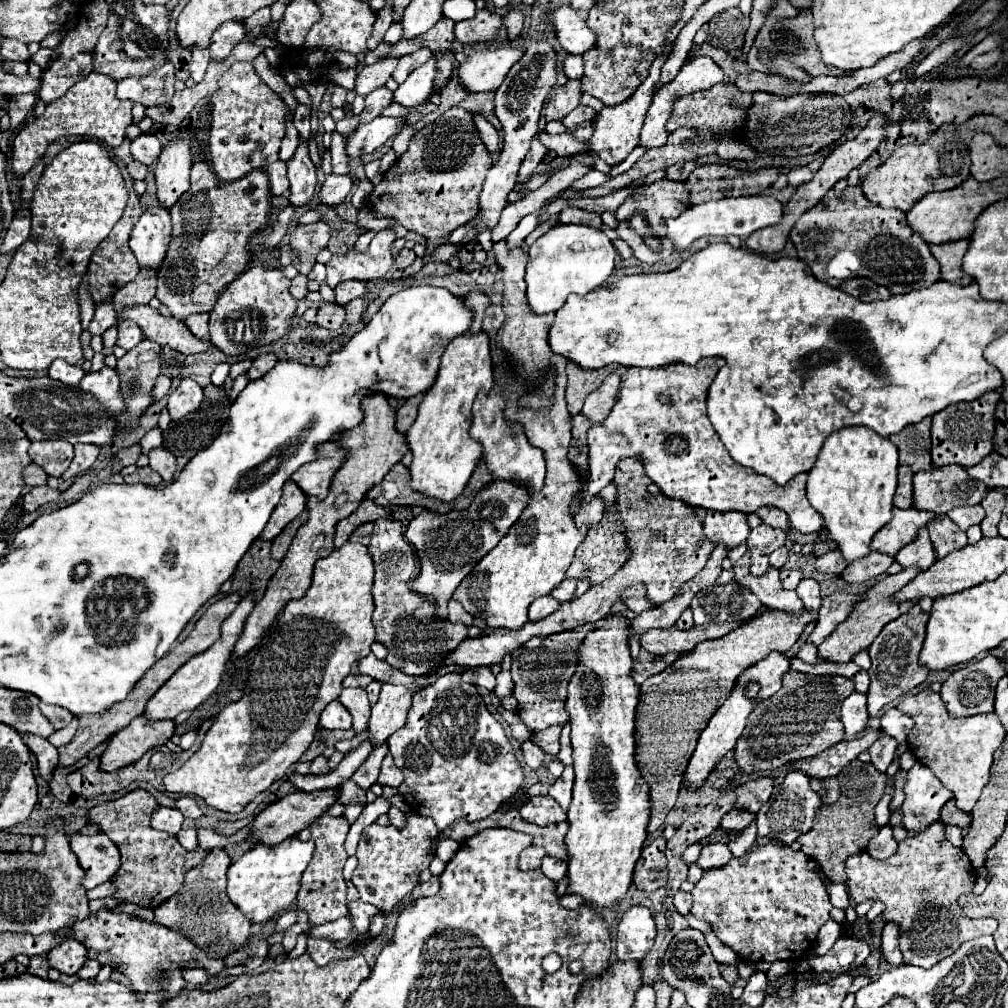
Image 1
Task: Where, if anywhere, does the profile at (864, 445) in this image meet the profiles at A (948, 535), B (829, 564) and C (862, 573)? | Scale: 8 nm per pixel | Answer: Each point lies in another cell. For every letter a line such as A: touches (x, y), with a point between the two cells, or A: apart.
A: apart
B: touches (843, 555)
C: touches (859, 557)

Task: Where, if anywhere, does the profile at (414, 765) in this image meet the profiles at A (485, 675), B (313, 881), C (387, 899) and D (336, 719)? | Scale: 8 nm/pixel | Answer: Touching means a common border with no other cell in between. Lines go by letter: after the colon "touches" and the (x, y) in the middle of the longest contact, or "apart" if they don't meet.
A: touches (467, 682)
B: apart
C: touches (428, 817)
D: apart

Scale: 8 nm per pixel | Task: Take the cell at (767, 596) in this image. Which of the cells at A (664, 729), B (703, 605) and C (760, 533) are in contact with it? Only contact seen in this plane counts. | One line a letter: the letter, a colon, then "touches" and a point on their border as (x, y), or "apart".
A: touches (787, 611)
B: touches (752, 592)
C: touches (761, 575)

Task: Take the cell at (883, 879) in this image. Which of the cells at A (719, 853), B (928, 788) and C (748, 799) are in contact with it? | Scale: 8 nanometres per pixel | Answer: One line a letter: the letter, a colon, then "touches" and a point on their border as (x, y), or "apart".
A: apart
B: touches (930, 824)
C: apart

